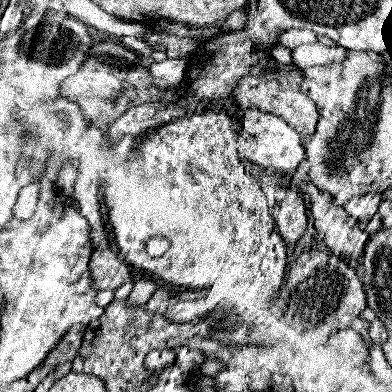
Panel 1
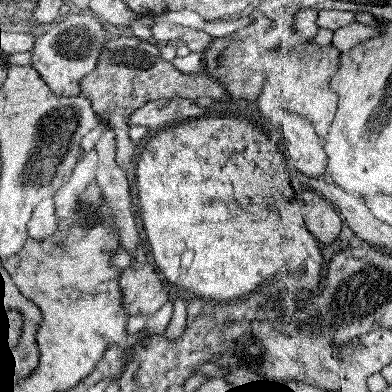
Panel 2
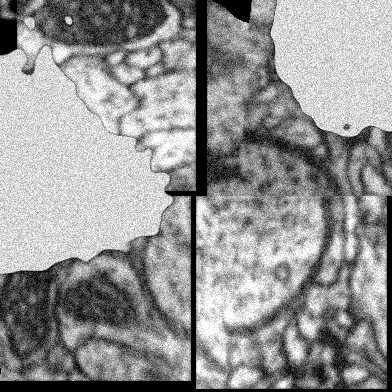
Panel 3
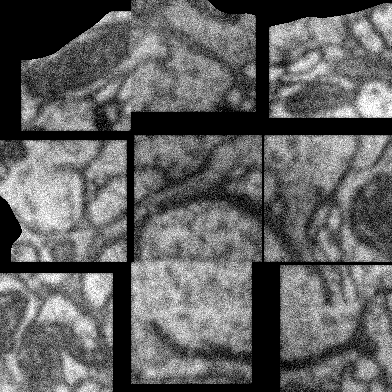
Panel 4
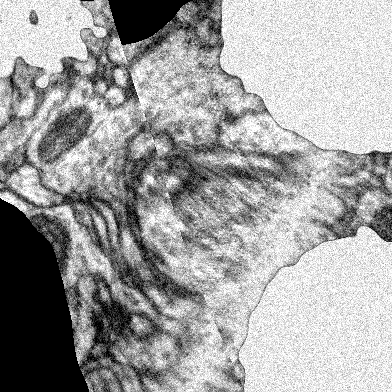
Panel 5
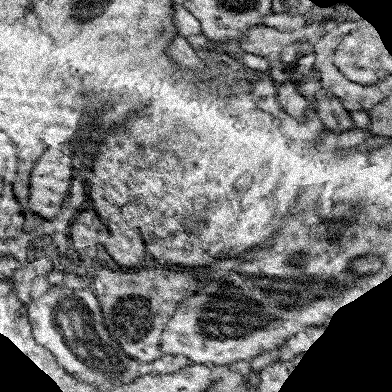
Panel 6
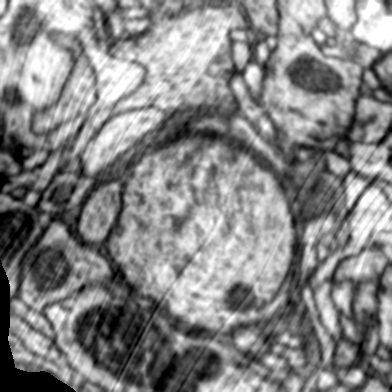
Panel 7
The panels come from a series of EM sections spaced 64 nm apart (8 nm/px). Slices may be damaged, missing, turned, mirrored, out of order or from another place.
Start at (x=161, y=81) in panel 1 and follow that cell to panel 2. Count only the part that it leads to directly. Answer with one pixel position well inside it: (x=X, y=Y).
(x=190, y=64)

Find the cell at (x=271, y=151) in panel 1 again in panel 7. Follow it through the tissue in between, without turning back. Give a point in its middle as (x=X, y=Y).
(x=123, y=132)

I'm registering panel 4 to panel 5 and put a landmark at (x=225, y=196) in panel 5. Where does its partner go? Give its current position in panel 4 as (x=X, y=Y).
(x=201, y=219)

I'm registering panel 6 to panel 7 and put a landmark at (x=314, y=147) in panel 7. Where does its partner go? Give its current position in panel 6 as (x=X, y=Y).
(x=164, y=39)

